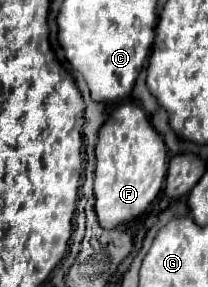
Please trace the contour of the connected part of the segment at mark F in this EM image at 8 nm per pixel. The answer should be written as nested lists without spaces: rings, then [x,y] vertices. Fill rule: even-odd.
[[[125,102],[117,106],[101,126],[95,156],[95,212],[101,226],[111,230],[141,216],[157,198],[165,180],[167,148],[163,138],[147,120],[147,114],[137,104]]]

